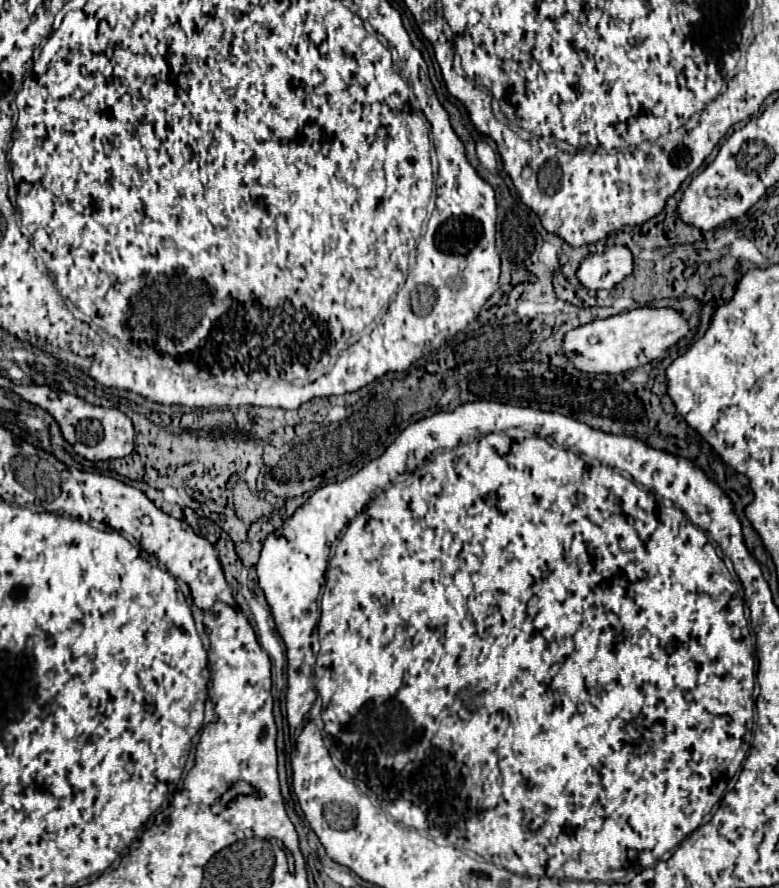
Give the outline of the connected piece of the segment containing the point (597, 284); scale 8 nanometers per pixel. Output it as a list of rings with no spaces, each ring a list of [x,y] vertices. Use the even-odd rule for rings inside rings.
[[[612,245],[604,253],[594,253],[582,259],[578,281],[586,289],[612,289],[632,273],[632,253],[626,247]]]

